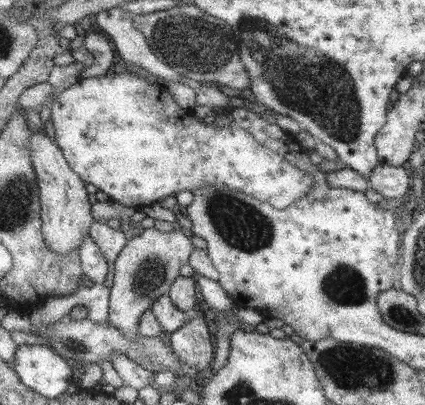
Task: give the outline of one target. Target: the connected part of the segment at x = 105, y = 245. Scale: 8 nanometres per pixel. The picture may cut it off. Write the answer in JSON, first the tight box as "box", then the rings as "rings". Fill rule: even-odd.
{"box":[90,221,129,289],"rings":[[[98,221],[92,226],[90,236],[105,254],[107,265],[109,265],[109,275],[107,275],[107,281],[105,281],[105,286],[108,289],[113,286],[115,263],[129,242],[125,237],[125,232],[125,226],[113,229],[109,225],[101,224]]]}

